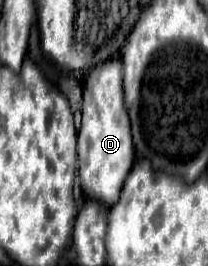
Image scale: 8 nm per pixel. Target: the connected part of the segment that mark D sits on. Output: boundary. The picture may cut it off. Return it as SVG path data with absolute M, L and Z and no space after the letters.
M112 56L96 64L84 82L82 126L78 132L78 172L84 194L88 198L102 198L106 206L118 202L122 182L126 180L134 158L136 152L130 134L130 118L126 114L122 94L122 60Z

